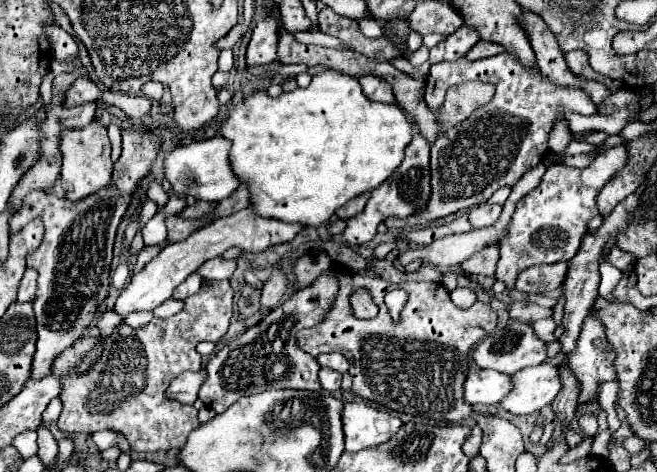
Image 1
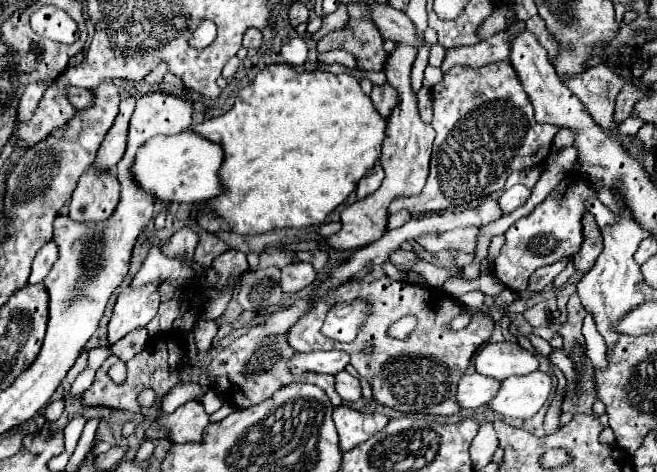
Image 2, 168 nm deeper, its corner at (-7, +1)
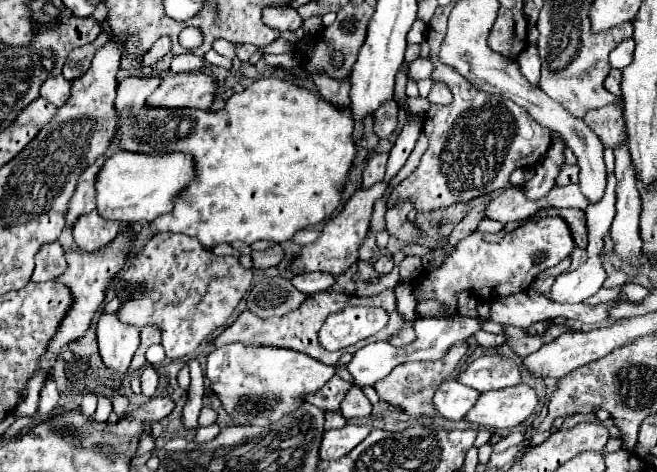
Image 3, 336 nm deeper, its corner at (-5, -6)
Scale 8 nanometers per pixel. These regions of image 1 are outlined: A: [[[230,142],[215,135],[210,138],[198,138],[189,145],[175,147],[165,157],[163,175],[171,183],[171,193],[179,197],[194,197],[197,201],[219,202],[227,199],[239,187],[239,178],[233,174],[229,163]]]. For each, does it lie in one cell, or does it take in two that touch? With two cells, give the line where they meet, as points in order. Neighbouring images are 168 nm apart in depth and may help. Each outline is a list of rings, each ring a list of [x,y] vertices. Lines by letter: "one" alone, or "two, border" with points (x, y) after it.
A: one

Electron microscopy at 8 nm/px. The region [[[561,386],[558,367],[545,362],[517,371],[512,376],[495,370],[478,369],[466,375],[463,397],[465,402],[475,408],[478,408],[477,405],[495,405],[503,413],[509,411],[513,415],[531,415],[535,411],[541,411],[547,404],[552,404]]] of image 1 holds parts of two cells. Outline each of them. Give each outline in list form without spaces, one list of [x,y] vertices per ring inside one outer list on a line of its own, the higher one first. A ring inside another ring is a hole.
[[[549,363],[525,368],[511,376],[511,388],[504,395],[499,409],[513,415],[531,415],[552,404],[561,390],[558,367]]]
[[[478,369],[466,375],[463,397],[475,408],[477,405],[495,405],[497,408],[511,386],[511,376],[495,370]]]

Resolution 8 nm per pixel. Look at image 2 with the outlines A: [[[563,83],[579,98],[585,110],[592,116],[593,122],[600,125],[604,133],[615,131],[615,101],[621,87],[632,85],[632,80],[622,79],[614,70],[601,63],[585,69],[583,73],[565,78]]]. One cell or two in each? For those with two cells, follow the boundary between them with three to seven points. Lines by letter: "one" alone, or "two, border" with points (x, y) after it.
A: one

